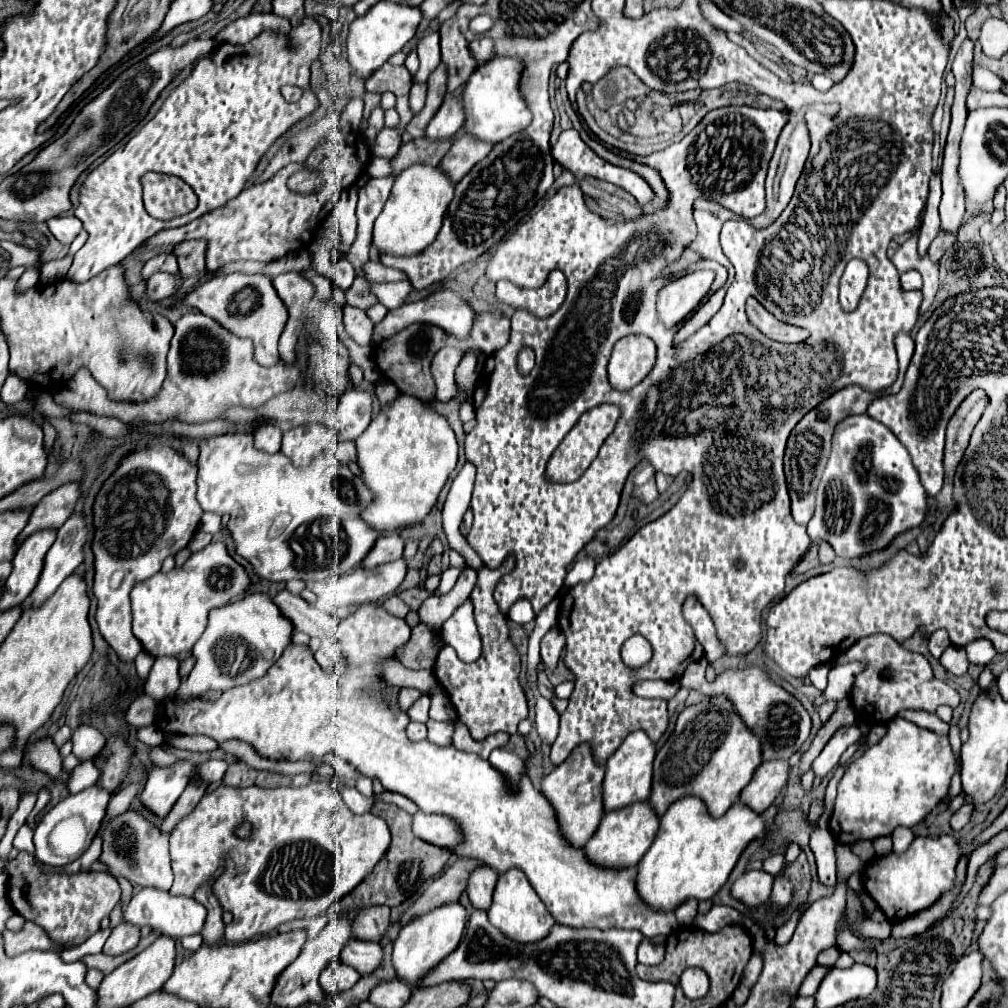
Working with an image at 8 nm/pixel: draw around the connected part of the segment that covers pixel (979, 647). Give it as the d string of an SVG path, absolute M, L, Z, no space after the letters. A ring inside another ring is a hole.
M982 638L970 642L970 646L966 646L966 652L968 652L968 660L972 664L980 664L980 666L988 666L992 662L992 658L996 656L992 642L986 642Z

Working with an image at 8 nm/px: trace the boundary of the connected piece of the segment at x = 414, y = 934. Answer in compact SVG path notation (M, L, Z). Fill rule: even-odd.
M450 902L438 906L426 914L414 916L408 924L402 926L392 952L392 964L396 968L396 976L406 982L408 986L416 988L416 982L426 974L426 970L434 968L442 958L446 958L460 942L462 932L466 926L466 910L460 902Z

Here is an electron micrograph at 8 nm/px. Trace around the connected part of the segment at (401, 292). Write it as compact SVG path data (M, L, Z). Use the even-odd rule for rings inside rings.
M408 280L396 282L396 284L370 284L370 288L378 294L378 298L382 298L382 304L388 310L402 306L406 302L408 294L412 292L412 284Z

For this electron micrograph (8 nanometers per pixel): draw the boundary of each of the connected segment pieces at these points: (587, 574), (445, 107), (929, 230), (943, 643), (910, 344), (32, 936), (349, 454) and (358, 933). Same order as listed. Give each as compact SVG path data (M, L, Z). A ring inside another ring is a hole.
M582 558L582 560L578 560L572 568L570 568L570 572L568 572L568 576L566 576L566 588L572 588L572 586L576 586L576 584L580 584L580 582L586 582L586 580L590 580L592 576L594 576L594 566L596 566L596 562L592 560L592 558Z
M446 96L434 118L430 120L426 128L426 136L430 140L438 138L452 138L460 128L464 126L464 106L462 106L462 96Z
M938 174L932 176L930 180L930 196L928 196L928 206L924 210L922 216L922 224L918 230L918 254L924 256L928 252L930 242L934 240L934 236L940 232L940 222L938 222L938 204L940 204L940 178Z
M937 630L928 638L928 646L930 646L930 654L934 658L940 658L942 652L950 646L950 638L946 630Z
M896 334L894 344L896 344L896 352L898 352L898 362L900 362L900 376L896 380L896 392L898 392L902 386L902 376L906 372L906 366L910 364L910 358L914 354L914 340L910 338L910 334Z
M26 922L18 932L4 930L2 938L8 956L18 956L28 950L54 950L54 946L50 946L50 938L46 938L38 926L30 926L30 922Z
M340 442L336 449L336 458L342 464L348 465L352 461L356 461L357 449L355 442Z
M370 906L362 908L354 920L354 936L366 942L382 942L386 930L390 928L390 908Z

